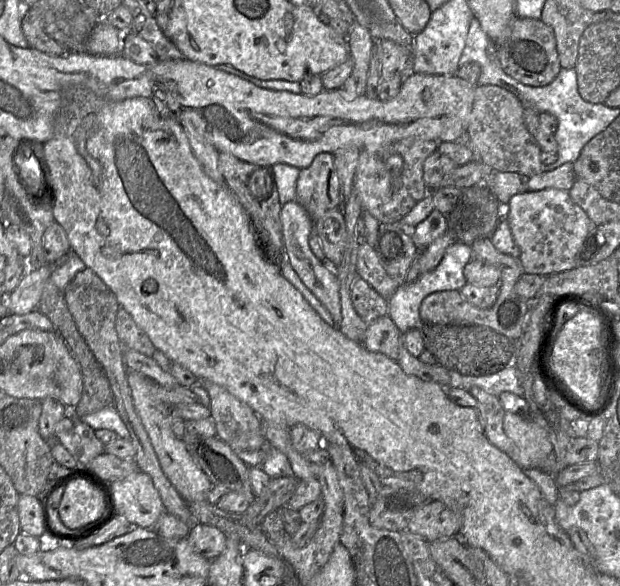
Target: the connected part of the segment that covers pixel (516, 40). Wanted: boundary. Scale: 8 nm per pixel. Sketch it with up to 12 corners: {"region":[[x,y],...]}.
{"region":[[516,16],[497,44],[504,72],[546,86],[561,70],[554,30]]}

